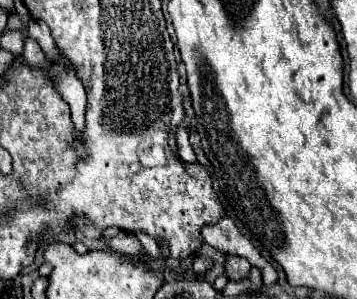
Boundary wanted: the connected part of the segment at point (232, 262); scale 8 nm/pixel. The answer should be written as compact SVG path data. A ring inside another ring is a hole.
M228 255L228 259L226 259L226 275L228 275L228 279L234 279L234 281L244 279L244 277L248 275L250 267L252 267L252 265L250 265L244 257Z

